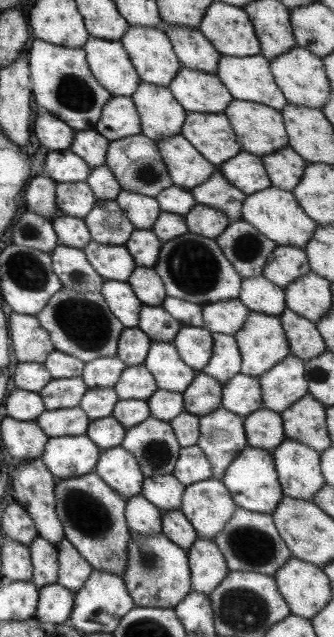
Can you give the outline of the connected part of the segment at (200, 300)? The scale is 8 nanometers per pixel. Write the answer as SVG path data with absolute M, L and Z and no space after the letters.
M191 232L162 244L154 271L163 283L167 297L180 298L200 307L213 302L237 299L240 293L242 278L223 256L216 242Z

